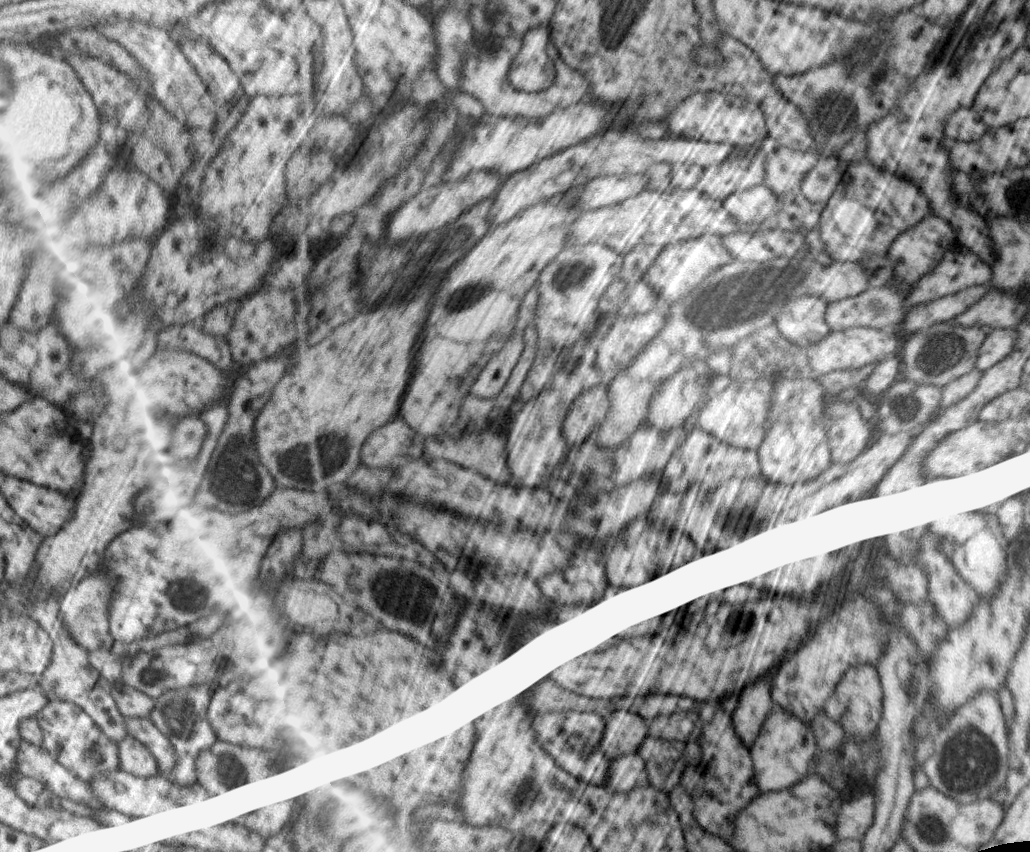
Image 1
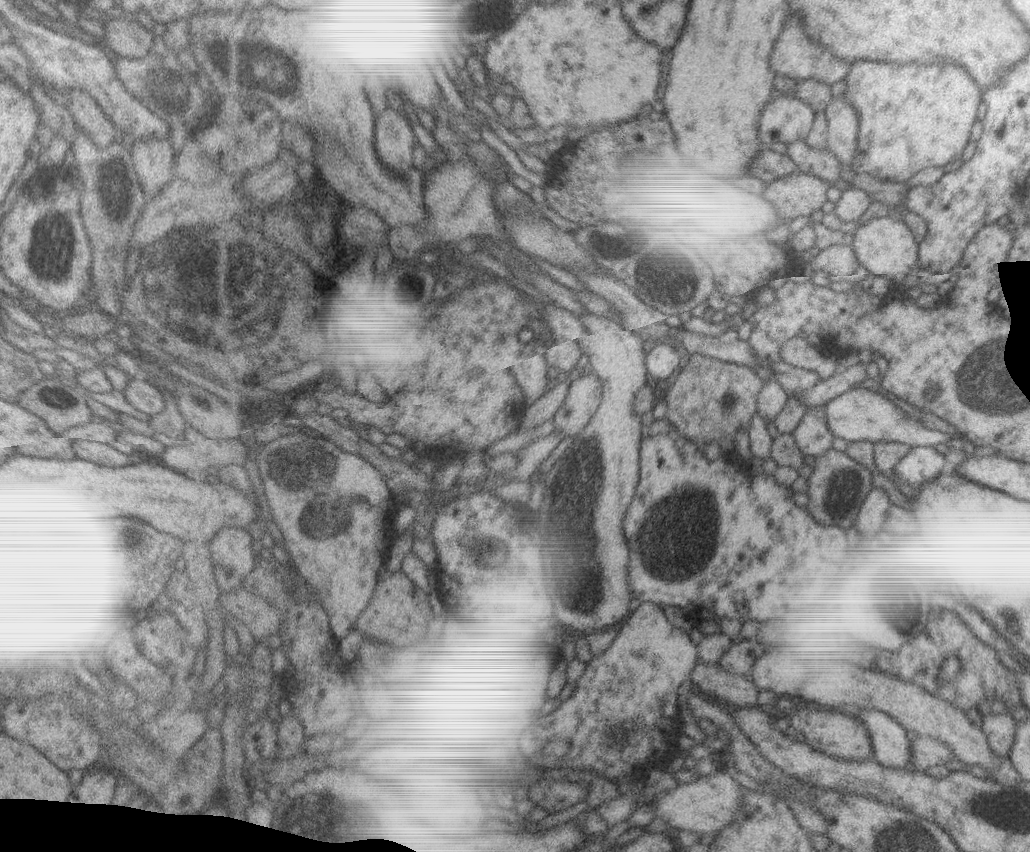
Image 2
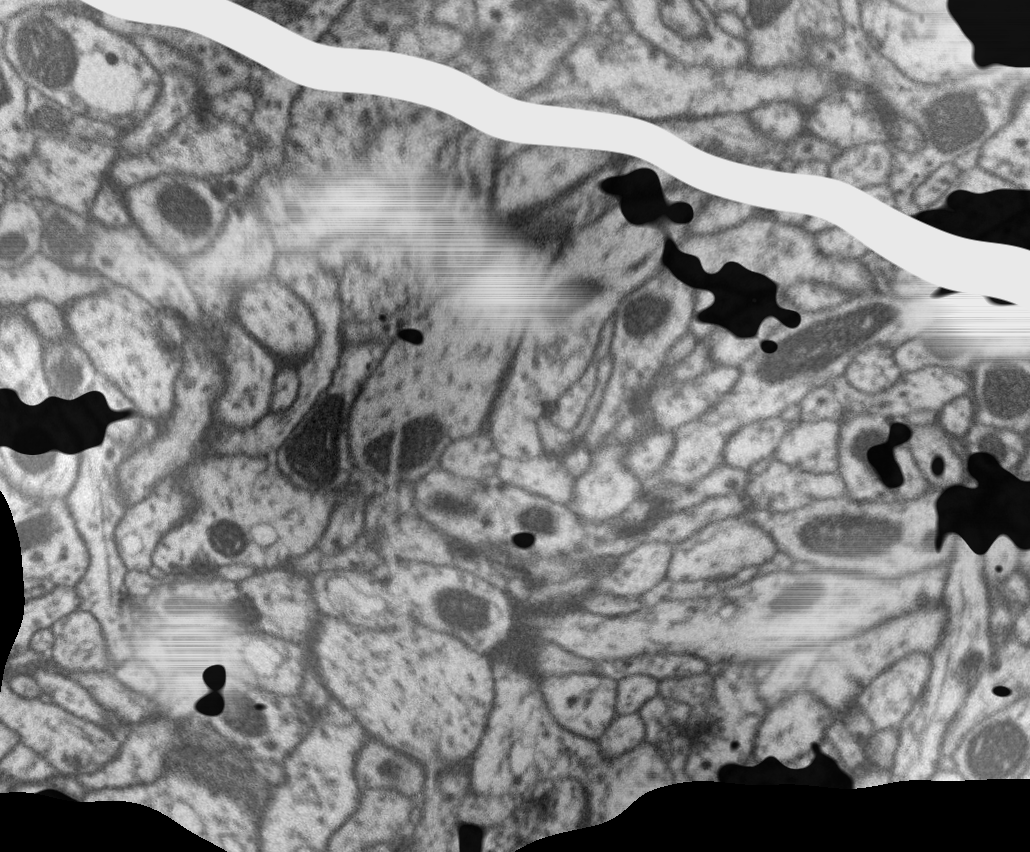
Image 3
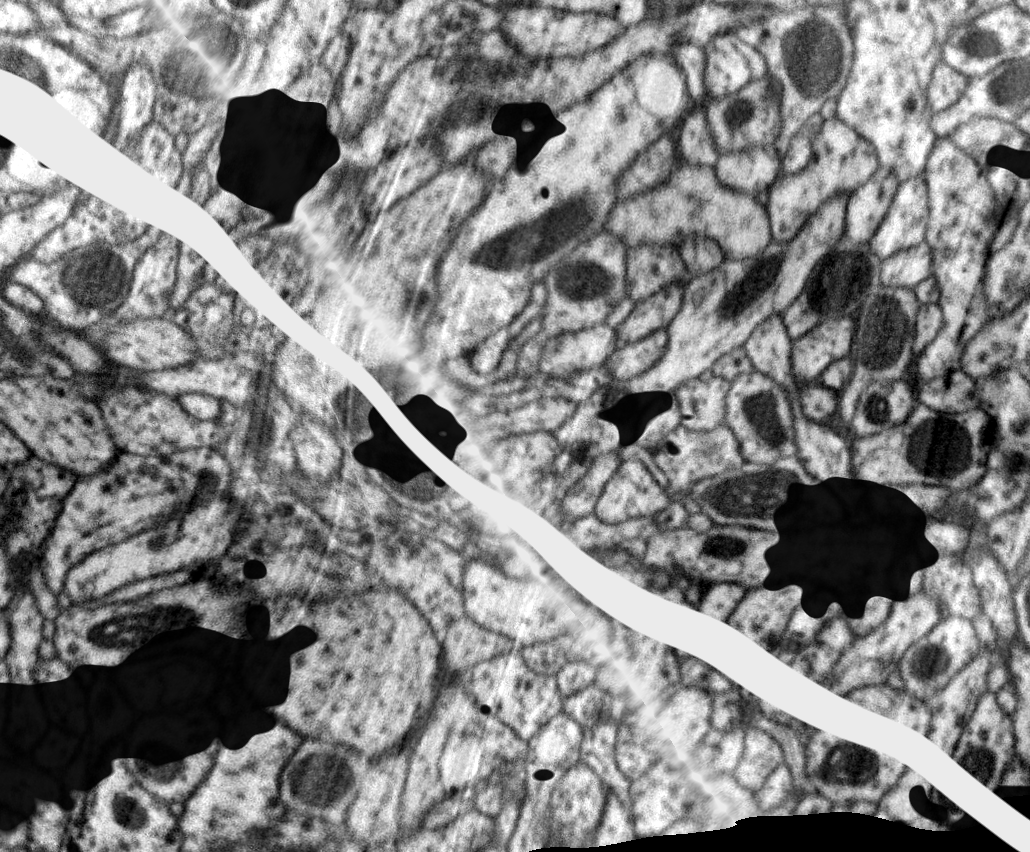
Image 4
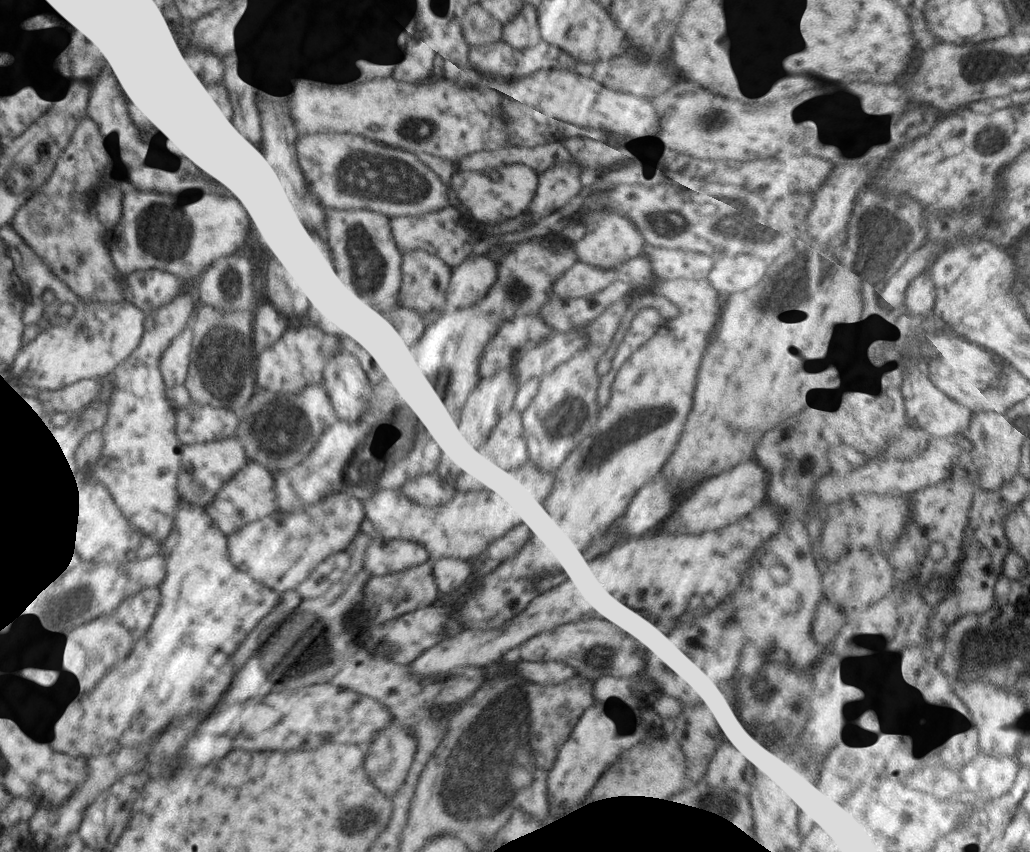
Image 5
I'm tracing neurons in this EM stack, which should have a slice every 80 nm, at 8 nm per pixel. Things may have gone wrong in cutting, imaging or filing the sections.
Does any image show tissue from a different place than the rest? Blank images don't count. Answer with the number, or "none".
2

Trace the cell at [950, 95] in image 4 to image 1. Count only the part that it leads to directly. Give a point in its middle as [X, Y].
[967, 125]

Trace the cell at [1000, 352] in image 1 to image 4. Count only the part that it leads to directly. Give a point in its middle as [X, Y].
[930, 321]

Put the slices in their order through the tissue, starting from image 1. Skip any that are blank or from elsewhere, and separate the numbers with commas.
1, 3, 5, 4

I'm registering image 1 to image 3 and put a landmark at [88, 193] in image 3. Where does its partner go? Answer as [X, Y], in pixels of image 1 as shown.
[13, 294]

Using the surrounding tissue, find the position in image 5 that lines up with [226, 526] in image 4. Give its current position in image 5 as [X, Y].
[932, 156]

